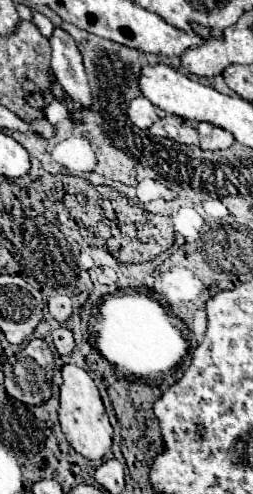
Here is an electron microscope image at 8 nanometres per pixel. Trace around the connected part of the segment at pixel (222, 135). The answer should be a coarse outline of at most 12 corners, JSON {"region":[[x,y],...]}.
{"region":[[197,123],[203,151],[227,149],[235,141],[229,131]]}

